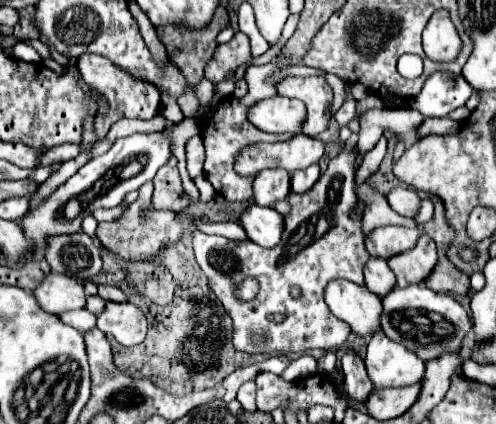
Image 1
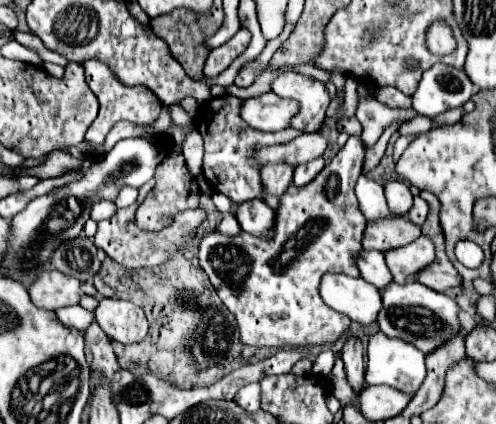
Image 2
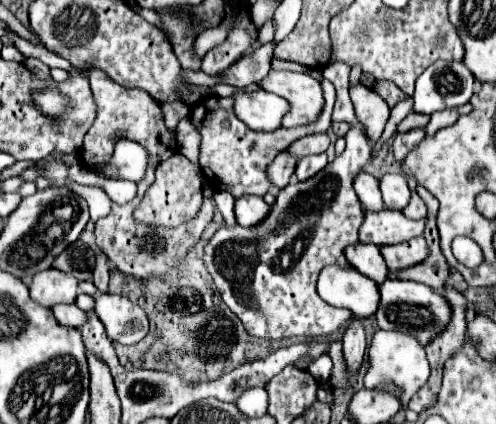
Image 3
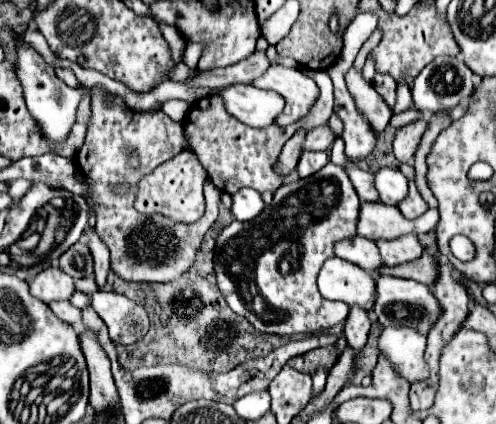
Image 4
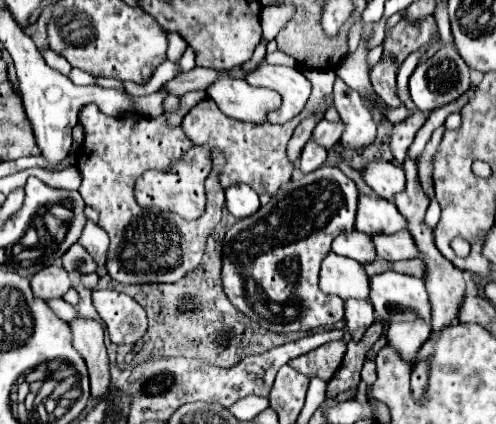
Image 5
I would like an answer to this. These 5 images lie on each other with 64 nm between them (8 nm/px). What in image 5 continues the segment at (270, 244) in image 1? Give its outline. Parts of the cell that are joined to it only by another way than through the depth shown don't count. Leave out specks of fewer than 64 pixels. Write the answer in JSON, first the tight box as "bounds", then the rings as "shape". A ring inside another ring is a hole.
{"bounds":[226,184,260,218],"shape":[[[240,184],[240,186],[226,188],[226,208],[236,218],[248,218],[260,208],[260,200],[252,188]]]}

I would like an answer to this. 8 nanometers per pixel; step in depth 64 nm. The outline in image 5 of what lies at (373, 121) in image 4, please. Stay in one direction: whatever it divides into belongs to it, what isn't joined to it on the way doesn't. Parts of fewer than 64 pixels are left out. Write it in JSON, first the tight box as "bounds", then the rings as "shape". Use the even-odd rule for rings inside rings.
{"bounds":[336,26,386,118],"shape":[[[370,26],[370,28],[366,30],[366,34],[364,34],[364,38],[362,38],[362,42],[360,42],[360,46],[358,46],[358,50],[336,70],[336,74],[338,74],[352,90],[356,90],[356,92],[362,96],[362,100],[366,100],[366,104],[368,104],[374,112],[380,114],[380,118],[386,118],[386,116],[384,116],[384,104],[380,104],[380,98],[378,98],[376,92],[372,90],[372,84],[370,84],[370,78],[368,78],[368,68],[366,68],[366,54],[368,54],[368,50],[366,50],[366,40],[370,38],[372,30],[374,30],[374,26]]]}

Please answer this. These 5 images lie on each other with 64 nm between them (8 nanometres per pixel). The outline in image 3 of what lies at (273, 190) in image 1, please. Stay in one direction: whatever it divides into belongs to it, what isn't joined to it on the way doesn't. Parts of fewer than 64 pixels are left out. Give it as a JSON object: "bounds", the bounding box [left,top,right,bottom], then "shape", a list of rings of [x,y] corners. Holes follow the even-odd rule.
{"bounds":[268,152,296,190],"shape":[[[284,152],[268,164],[268,178],[276,186],[274,190],[282,190],[288,184],[290,176],[294,174],[294,168],[296,160],[292,160],[292,156],[284,156]]]}

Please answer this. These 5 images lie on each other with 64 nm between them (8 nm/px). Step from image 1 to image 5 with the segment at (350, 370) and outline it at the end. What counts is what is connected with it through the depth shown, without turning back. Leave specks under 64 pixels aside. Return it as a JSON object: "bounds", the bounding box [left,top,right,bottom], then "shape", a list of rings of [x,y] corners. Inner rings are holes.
{"bounds":[346,300,376,340],"shape":[[[346,300],[346,330],[352,340],[362,340],[364,332],[374,324],[376,316],[368,300]]]}

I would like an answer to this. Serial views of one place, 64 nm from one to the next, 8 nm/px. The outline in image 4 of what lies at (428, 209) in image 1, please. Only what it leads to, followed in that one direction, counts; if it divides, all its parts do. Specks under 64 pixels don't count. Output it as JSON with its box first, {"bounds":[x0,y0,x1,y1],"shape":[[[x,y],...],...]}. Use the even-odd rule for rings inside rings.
{"bounds":[398,180,428,218],"shape":[[[414,180],[410,182],[410,194],[408,194],[408,198],[406,198],[404,202],[400,202],[398,208],[400,208],[400,212],[402,212],[406,218],[418,218],[418,216],[422,216],[422,214],[428,210],[428,204],[422,200],[420,192],[416,190]]]}

